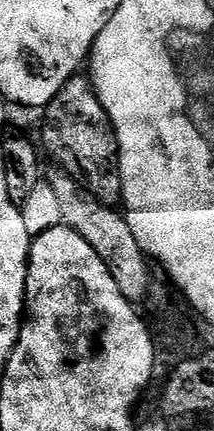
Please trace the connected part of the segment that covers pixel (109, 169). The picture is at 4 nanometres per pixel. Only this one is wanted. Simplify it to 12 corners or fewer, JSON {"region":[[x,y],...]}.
{"region":[[85,74],[44,108],[57,166],[101,203],[123,198],[118,138]]}

